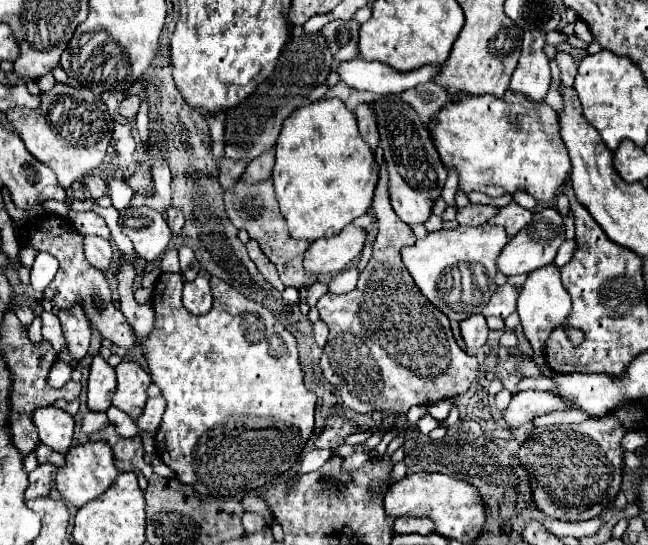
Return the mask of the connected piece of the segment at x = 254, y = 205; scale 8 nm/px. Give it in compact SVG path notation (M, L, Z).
M271 178L257 182L257 184L243 184L241 180L237 180L233 192L225 194L225 212L227 212L229 220L235 224L235 228L245 228L249 232L249 238L259 242L263 254L275 264L279 278L285 286L303 288L303 286L311 286L317 282L317 276L309 276L303 268L303 254L311 242L295 240L289 234L287 222L283 218L283 214L279 212L279 202L275 198Z

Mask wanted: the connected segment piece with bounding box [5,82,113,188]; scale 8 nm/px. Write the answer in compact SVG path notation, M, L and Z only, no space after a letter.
M57 82L51 90L41 92L39 108L9 108L7 120L25 142L25 148L45 166L49 166L63 188L95 170L105 158L113 134L113 118L107 106L85 86L69 86Z

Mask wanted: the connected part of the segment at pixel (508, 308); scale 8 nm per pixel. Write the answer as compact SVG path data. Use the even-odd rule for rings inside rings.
M505 284L505 286L499 286L495 290L495 294L491 296L489 304L485 306L485 312L483 316L489 318L489 316L497 316L497 318L507 318L511 312L515 312L517 308L517 298L519 298L519 290L511 284Z

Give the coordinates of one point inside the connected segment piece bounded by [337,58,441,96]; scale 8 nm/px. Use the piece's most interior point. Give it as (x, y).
(375, 77)

